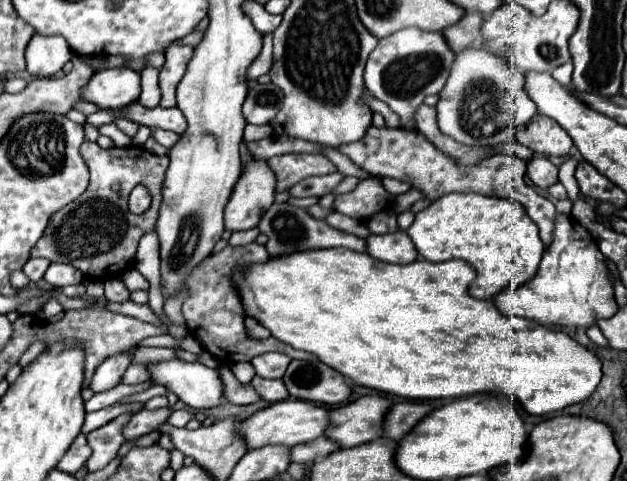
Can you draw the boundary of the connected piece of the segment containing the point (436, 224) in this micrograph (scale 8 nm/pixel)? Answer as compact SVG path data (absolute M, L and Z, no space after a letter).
M449 193L433 201L415 215L407 235L419 255L431 263L449 259L467 261L477 271L477 279L469 287L469 293L477 299L493 299L501 289L531 281L545 251L539 229L521 203L479 193Z

